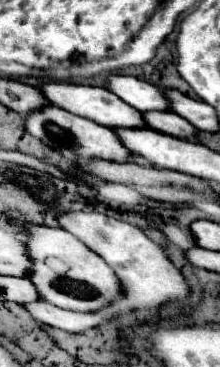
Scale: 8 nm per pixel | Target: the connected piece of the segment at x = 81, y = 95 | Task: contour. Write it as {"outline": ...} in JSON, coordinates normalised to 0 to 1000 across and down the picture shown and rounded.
{"outline":[[[200,226],[182,237],[182,248],[200,253],[200,264],[273,292],[273,297],[300,297],[336,313],[373,313],[409,330],[436,330],[436,335],[464,335],[482,346],[509,346],[509,351],[627,351],[627,346],[673,346],[664,330],[655,330],[655,313],[591,292],[582,281],[564,281],[536,259],[518,259],[509,248],[473,243],[473,237],[391,237],[391,232],[327,232],[327,226]]]}

